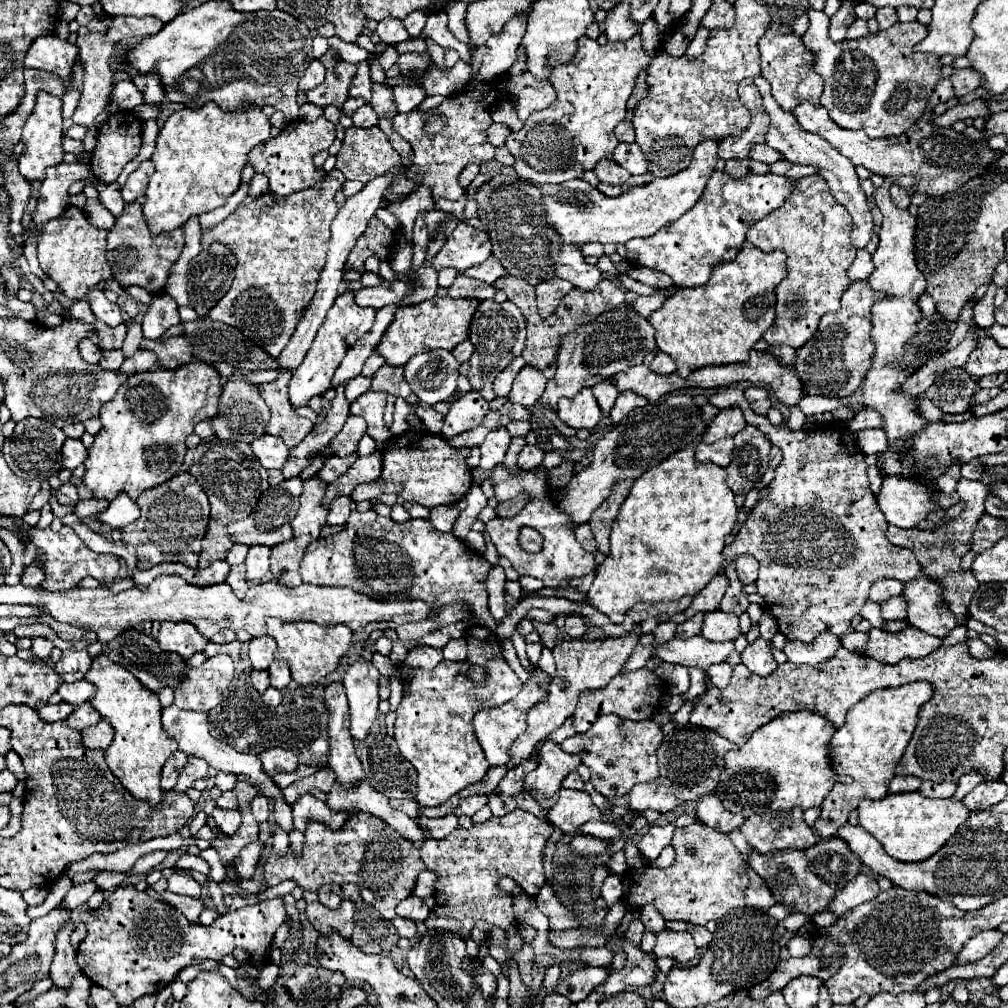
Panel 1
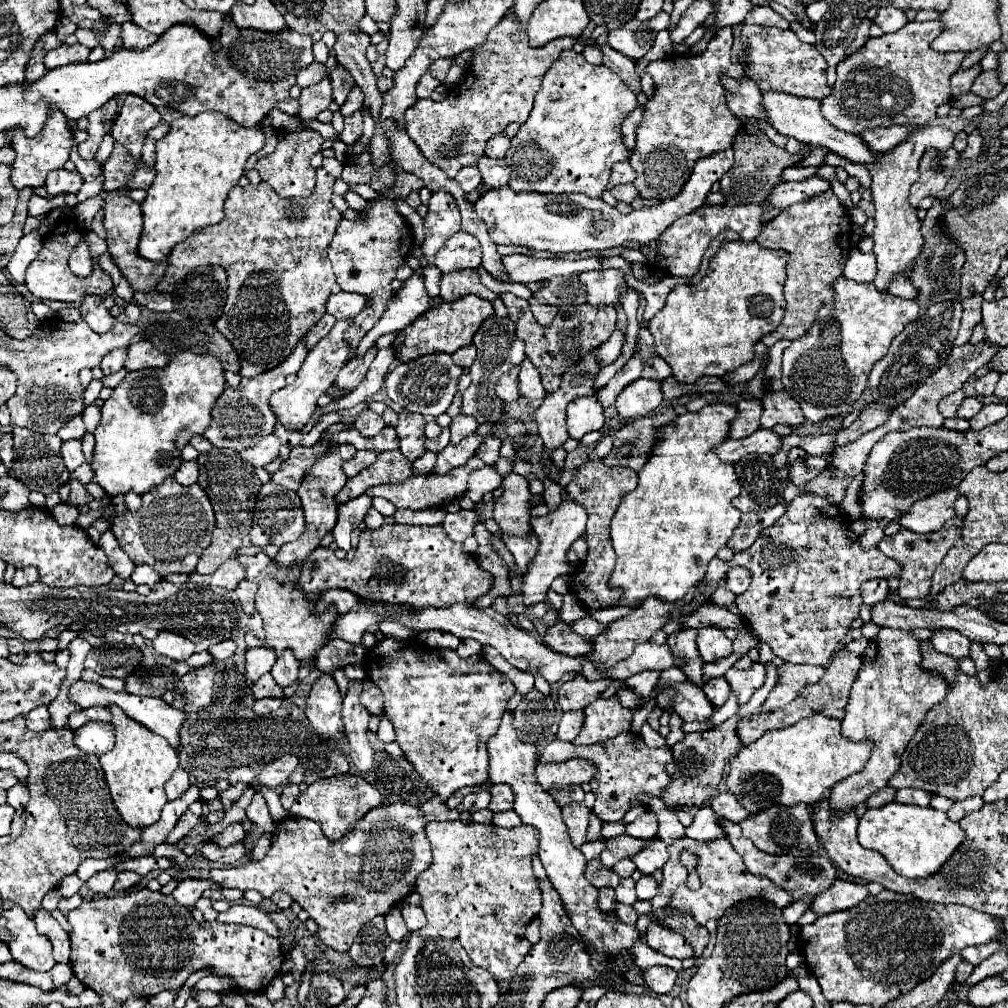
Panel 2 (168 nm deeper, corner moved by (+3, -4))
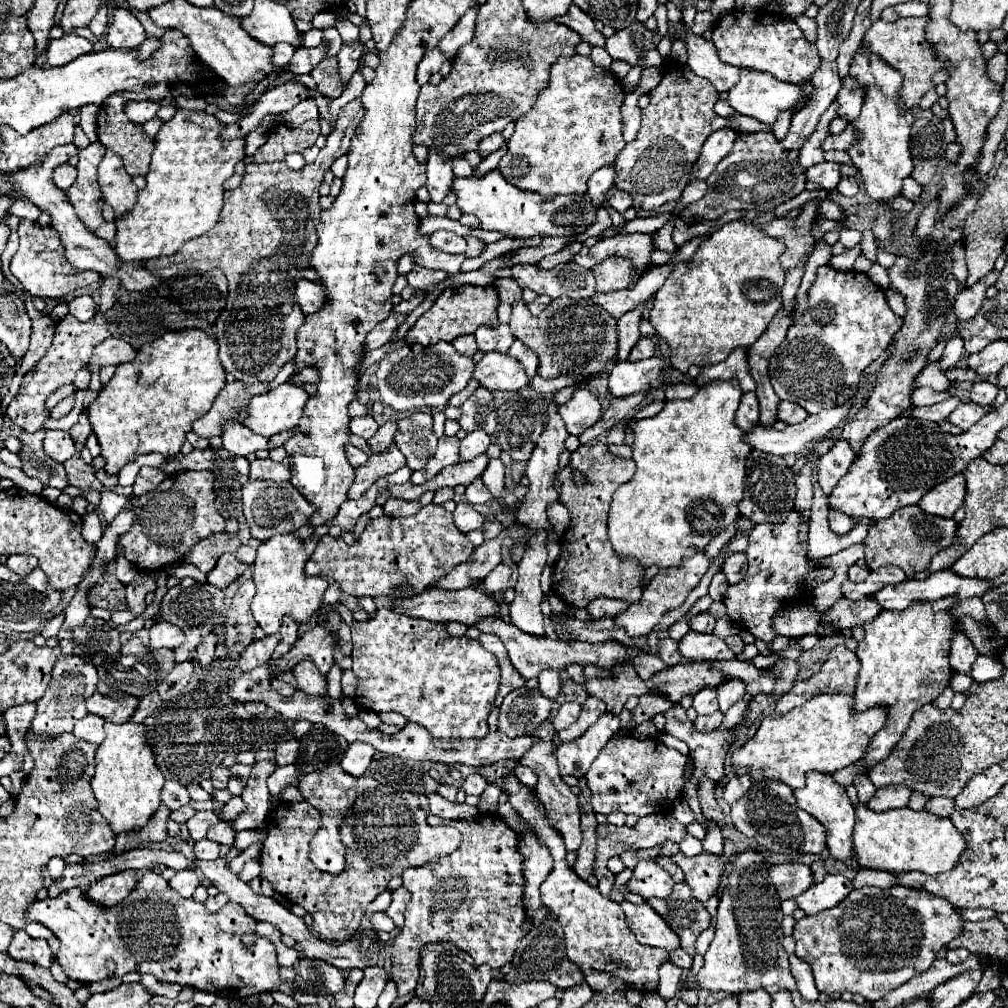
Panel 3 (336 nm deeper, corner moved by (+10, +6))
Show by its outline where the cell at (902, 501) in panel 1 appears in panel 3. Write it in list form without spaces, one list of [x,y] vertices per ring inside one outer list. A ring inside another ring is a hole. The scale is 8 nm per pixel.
[[[960,473],[944,481],[942,485],[934,487],[930,493],[926,493],[926,497],[922,497],[918,507],[932,515],[952,517],[958,511],[958,507],[964,505],[964,499],[966,499],[966,479]]]

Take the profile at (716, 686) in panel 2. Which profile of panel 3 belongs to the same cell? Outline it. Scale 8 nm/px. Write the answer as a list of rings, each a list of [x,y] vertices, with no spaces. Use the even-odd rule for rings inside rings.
[[[702,689],[696,697],[694,697],[694,705],[698,715],[712,715],[714,711],[718,711],[718,699],[716,699],[716,689]]]

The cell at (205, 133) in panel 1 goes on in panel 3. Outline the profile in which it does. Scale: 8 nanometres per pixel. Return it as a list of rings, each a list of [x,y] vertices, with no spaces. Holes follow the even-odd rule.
[[[178,109],[176,115],[162,125],[162,129],[158,131],[158,135],[156,135],[156,139],[154,139],[154,151],[152,151],[150,171],[148,171],[148,175],[146,175],[146,187],[144,187],[142,191],[138,191],[138,201],[136,201],[136,205],[134,205],[130,211],[126,211],[122,217],[118,217],[118,221],[116,221],[116,239],[114,239],[116,245],[114,245],[114,249],[116,249],[116,253],[118,253],[118,257],[120,257],[122,261],[146,261],[146,259],[160,257],[160,255],[174,255],[174,253],[182,247],[184,241],[188,241],[188,239],[192,239],[192,237],[204,235],[204,233],[210,231],[212,225],[218,221],[218,213],[220,213],[220,209],[222,209],[222,193],[224,193],[222,183],[234,173],[234,165],[244,159],[244,139],[226,141],[226,145],[222,145],[222,139],[218,137],[218,133],[222,131],[222,127],[224,127],[224,125],[222,125],[214,115],[206,115],[204,111],[186,111],[186,109]]]

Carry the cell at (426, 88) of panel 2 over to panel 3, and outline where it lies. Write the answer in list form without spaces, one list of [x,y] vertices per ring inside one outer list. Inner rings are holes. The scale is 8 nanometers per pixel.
[[[438,47],[430,49],[430,51],[422,57],[422,61],[420,61],[420,65],[418,65],[416,81],[418,81],[420,85],[426,85],[428,79],[430,79],[430,75],[432,75],[432,73],[438,73],[440,67],[442,67],[442,63],[446,63],[446,61],[448,61],[448,55],[446,55],[446,53],[442,53]]]

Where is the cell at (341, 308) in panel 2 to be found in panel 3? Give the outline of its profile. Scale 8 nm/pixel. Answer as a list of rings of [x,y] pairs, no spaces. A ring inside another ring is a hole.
[[[308,279],[296,281],[294,295],[296,295],[296,301],[298,301],[300,309],[306,315],[314,313],[314,309],[318,309],[318,305],[322,305],[322,289],[318,289],[316,281],[308,281]]]

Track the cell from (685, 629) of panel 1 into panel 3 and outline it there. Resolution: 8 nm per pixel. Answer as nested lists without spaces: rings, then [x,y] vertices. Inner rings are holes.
[[[660,639],[658,641],[658,655],[668,667],[682,663],[682,657],[678,653],[678,643],[674,639]]]

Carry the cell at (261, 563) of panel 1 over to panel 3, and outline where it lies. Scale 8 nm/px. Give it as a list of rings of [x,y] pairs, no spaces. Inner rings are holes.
[[[250,539],[248,545],[242,545],[242,547],[236,551],[238,561],[250,565],[250,563],[254,561],[254,557],[256,557],[256,549],[258,549],[260,545],[262,545],[262,541],[258,541],[258,539]]]

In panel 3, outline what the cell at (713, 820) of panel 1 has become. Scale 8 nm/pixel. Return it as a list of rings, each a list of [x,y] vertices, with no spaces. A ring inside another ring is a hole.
[[[742,775],[742,777],[732,777],[726,785],[724,785],[724,799],[732,805],[736,803],[752,785],[750,775]]]

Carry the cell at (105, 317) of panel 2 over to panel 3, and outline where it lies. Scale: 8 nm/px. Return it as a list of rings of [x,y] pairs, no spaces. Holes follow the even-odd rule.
[[[80,295],[68,303],[68,309],[70,309],[70,315],[76,317],[78,321],[90,321],[96,313],[96,303],[90,295]]]

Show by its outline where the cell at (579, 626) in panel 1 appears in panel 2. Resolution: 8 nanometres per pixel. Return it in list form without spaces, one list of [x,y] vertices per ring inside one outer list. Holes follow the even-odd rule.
[[[583,617],[583,619],[579,619],[579,621],[573,621],[573,623],[571,623],[571,629],[573,629],[577,635],[585,637],[585,639],[591,639],[593,635],[597,635],[597,631],[605,631],[603,625],[599,625],[597,621],[593,621],[593,619],[589,619],[589,617]]]

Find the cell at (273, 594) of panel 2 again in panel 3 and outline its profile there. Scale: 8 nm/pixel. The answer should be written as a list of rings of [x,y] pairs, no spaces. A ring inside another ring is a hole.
[[[282,533],[282,535],[270,537],[262,547],[258,547],[256,561],[252,565],[252,579],[256,583],[252,613],[266,635],[272,635],[278,631],[284,615],[294,617],[298,623],[304,623],[304,619],[310,619],[322,607],[322,595],[328,589],[328,583],[324,579],[310,577],[304,573],[304,565],[310,557],[306,549],[310,547],[314,549],[320,537],[298,539],[292,535],[294,533]]]

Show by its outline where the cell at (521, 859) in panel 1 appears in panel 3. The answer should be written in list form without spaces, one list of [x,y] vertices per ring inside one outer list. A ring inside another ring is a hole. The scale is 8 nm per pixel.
[[[428,815],[430,825],[452,825],[462,833],[462,843],[456,853],[450,853],[442,859],[430,861],[422,867],[406,869],[402,873],[404,887],[410,891],[412,899],[404,911],[404,927],[400,935],[394,939],[392,947],[392,979],[398,985],[398,995],[406,995],[414,991],[418,983],[418,965],[420,965],[420,949],[426,943],[434,941],[448,941],[468,953],[476,965],[490,965],[500,969],[502,965],[514,959],[516,947],[524,937],[522,923],[526,919],[522,895],[524,895],[524,875],[522,875],[522,861],[524,857],[518,853],[518,835],[502,821],[498,815],[476,815],[474,819],[460,819],[450,821],[436,815]]]

